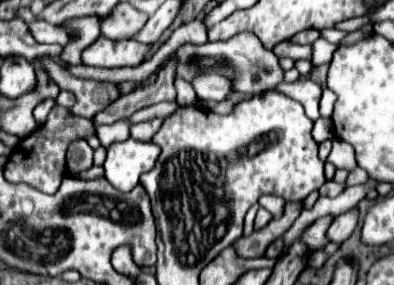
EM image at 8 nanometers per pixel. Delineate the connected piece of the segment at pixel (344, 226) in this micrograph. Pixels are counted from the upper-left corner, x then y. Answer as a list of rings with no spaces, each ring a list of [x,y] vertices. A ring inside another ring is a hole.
[[[352,207],[350,211],[338,215],[334,219],[334,223],[330,225],[330,229],[328,229],[330,241],[336,241],[336,243],[346,241],[352,235],[352,231],[356,229],[356,225],[358,225],[358,207]]]

